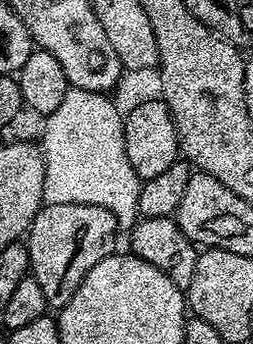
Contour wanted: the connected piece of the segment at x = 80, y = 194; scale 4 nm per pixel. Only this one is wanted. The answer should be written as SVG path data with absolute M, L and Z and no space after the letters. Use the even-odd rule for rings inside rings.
M67 87L64 99L61 100L60 106L52 110L52 114L46 117L44 134L40 141L40 151L42 161L44 162L44 194L43 201L48 204L87 204L88 206L104 206L104 210L112 210L116 218L119 229L129 230L138 223L140 213L138 211L138 199L140 198L143 181L139 180L136 170L132 170L132 162L128 162L128 150L124 150L124 116L116 105L110 101L111 97L105 92L93 92L92 90L82 90L80 88Z

